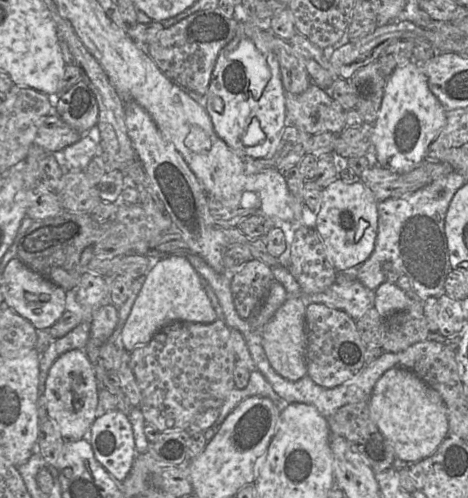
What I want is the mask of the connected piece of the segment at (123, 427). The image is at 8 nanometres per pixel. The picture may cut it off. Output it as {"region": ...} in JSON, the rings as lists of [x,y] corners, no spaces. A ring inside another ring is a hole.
{"region":[[[117,409],[99,415],[83,438],[90,442],[96,460],[116,481],[123,482],[137,455],[128,415]]]}

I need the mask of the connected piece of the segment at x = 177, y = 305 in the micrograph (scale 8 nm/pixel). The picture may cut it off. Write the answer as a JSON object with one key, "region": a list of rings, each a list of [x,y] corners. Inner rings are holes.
{"region":[[[168,257],[161,259],[147,275],[122,328],[121,343],[125,350],[132,352],[136,347],[150,342],[158,331],[170,323],[211,323],[216,319],[216,312],[204,290],[200,274],[185,257]]]}

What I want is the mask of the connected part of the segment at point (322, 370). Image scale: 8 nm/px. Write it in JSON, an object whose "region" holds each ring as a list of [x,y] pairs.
{"region":[[[322,303],[306,307],[307,375],[318,385],[334,388],[356,375],[365,365],[366,345],[358,332],[356,321],[342,310]]]}

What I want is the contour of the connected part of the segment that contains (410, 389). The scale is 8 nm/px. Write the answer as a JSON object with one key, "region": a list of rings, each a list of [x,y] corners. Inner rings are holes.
{"region":[[[393,367],[378,379],[369,410],[379,431],[393,446],[396,457],[404,461],[418,462],[431,456],[449,434],[447,409],[440,395],[402,367]]]}

